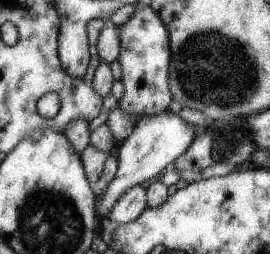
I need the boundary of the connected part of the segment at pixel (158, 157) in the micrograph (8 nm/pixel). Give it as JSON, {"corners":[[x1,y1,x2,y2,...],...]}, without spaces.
{"corners":[[168,108,157,114,141,116,138,123,134,125,133,132,129,133,128,137,121,143,117,172,99,197,100,219,110,215,110,210,123,193,163,173,169,164,174,164,180,156,183,156,183,153,186,153,197,139,197,129,197,126,187,123,183,117,180,117,180,113,171,113]]}

